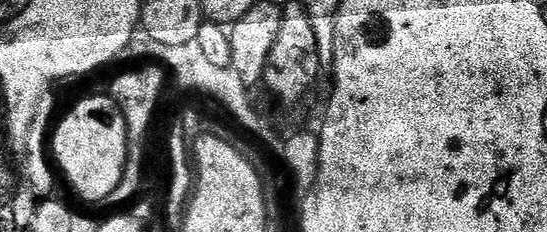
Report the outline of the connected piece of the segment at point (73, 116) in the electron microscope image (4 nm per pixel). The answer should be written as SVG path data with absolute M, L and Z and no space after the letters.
M111 95L88 96L80 100L64 117L55 125L56 133L52 136L52 152L56 155L56 164L64 171L68 184L84 200L99 205L122 182L122 174L128 165L128 131L126 130L126 118L120 113Z

